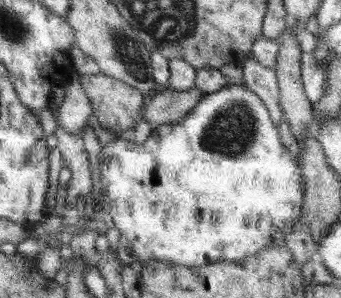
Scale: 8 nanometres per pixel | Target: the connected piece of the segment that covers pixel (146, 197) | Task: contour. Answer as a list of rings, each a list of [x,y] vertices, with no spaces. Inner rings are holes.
[[[237,84],[226,85],[218,91],[204,94],[194,109],[177,122],[162,124],[153,129],[144,144],[118,137],[102,147],[100,162],[100,187],[103,192],[101,203],[103,216],[109,223],[120,230],[121,236],[132,245],[136,259],[144,261],[165,261],[180,266],[204,266],[210,263],[236,263],[242,259],[260,254],[273,244],[274,233],[288,234],[298,219],[302,216],[302,183],[301,168],[292,153],[284,147],[278,134],[278,128],[273,125],[269,111],[264,102],[247,86]]]

